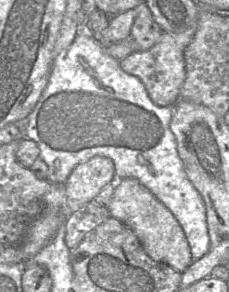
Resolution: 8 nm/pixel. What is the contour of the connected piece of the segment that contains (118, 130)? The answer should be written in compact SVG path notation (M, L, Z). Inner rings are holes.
M80 31L73 43L54 60L51 74L39 101L23 123L24 137L36 142L40 157L48 166L47 180L65 184L73 169L94 156L104 156L114 162L115 177L136 178L163 203L181 225L188 241L193 261L209 250L206 207L192 182L188 179L170 129L173 108L152 102L142 81L126 73L119 60L110 56L90 34Z

